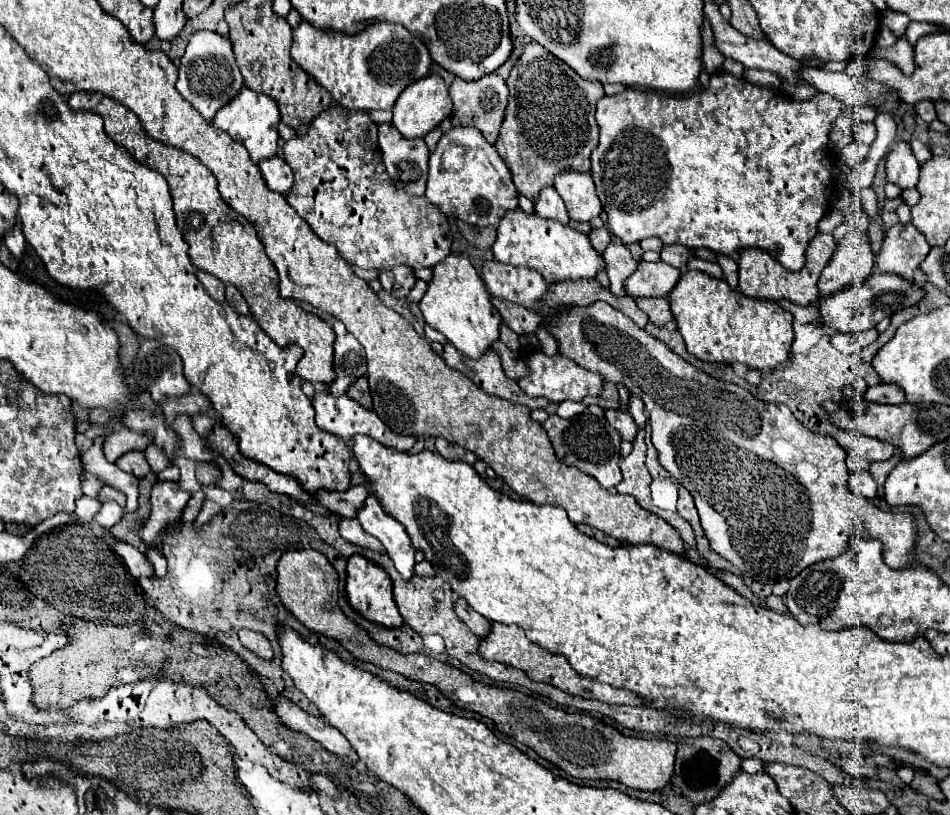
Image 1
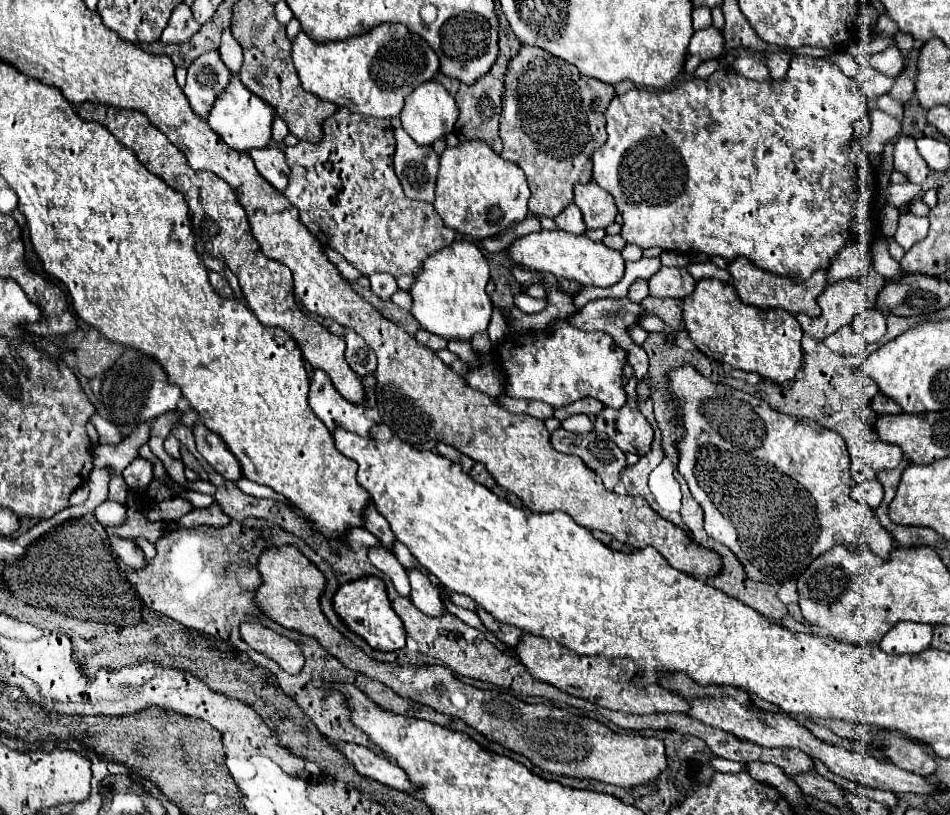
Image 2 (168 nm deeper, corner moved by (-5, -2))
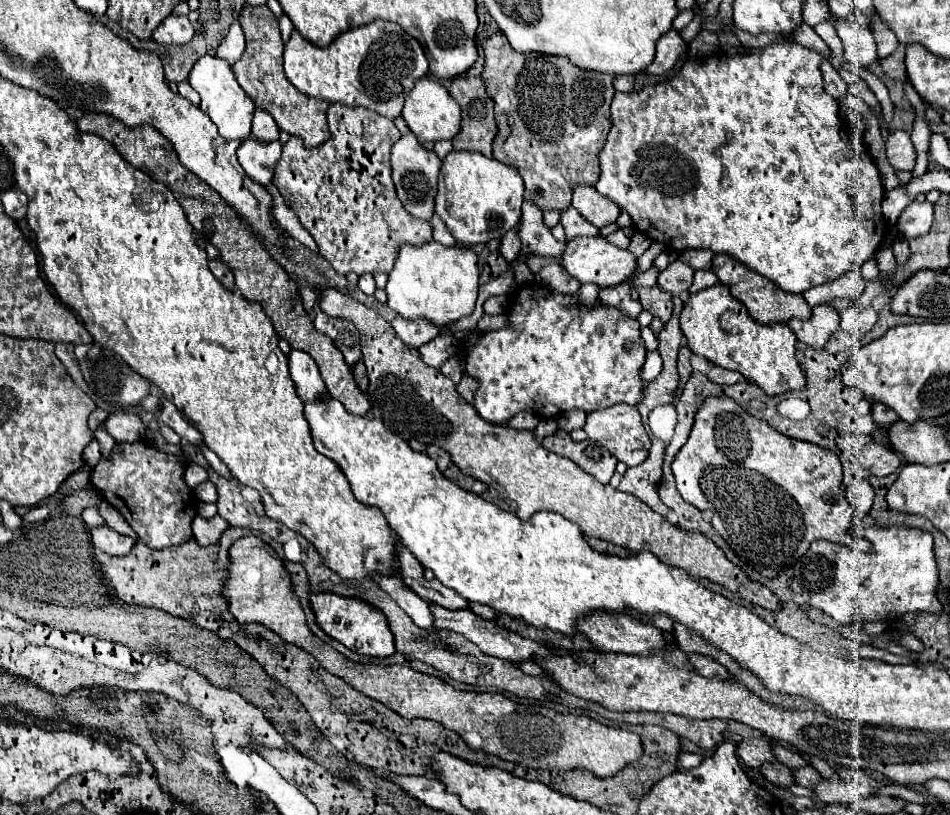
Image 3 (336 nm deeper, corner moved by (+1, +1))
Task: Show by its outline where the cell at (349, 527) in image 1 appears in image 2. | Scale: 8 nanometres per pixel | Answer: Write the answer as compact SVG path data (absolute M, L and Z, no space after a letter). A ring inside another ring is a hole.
M371 546L371 548L369 548L369 560L371 560L371 564L373 564L375 568L379 568L383 574L387 574L387 576L393 580L393 586L395 586L395 590L397 590L401 596L409 598L411 586L409 586L407 572L405 572L405 568L399 564L399 560L395 558L393 552L383 550L383 546Z

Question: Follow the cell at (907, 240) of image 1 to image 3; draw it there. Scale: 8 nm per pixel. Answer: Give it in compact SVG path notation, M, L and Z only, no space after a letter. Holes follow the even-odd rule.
M913 201L899 217L897 225L901 233L911 239L917 235L923 235L931 229L933 221L933 205L929 201Z

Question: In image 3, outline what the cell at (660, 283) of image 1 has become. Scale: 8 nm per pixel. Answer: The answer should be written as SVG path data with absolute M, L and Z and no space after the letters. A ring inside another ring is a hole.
M677 259L665 271L659 273L657 285L663 291L671 293L671 295L681 295L681 293L689 291L691 283L693 283L693 273L695 273L695 269L691 265L687 265L685 261Z

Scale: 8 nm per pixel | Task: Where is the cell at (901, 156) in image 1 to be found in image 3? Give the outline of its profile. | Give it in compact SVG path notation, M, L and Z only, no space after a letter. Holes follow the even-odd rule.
M905 131L889 133L885 147L887 147L887 159L895 171L913 171L915 149L913 149L909 133L905 133Z

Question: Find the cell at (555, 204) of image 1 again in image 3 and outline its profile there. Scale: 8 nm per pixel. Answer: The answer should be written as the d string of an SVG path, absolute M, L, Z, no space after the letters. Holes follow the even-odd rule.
M569 207L563 217L561 217L561 225L565 227L565 235L567 235L567 241L569 239L575 239L575 237L599 237L599 229L589 225L587 219L575 211L573 207Z

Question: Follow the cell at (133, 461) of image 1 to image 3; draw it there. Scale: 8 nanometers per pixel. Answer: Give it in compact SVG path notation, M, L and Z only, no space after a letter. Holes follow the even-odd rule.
M117 443L111 457L101 457L91 471L91 485L125 517L139 541L151 549L165 549L193 539L191 523L197 515L199 499L185 485L183 473L189 455L169 455L157 447L141 443Z

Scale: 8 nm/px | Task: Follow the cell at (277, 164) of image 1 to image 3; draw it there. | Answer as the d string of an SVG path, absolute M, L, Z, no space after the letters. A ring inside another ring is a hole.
M247 139L241 143L241 147L237 151L239 163L245 169L245 173L261 185L271 183L273 169L275 169L275 163L279 161L279 155L281 155L279 141L263 143L257 139Z

